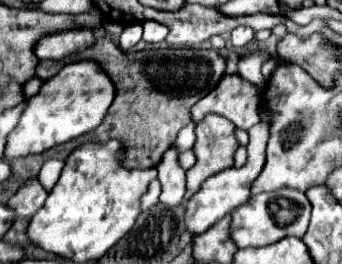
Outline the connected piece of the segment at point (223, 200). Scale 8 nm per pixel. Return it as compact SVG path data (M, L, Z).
M260 121L258 125L254 125L248 131L248 135L250 135L250 143L246 145L246 149L248 149L246 165L240 167L240 169L230 167L230 169L224 169L222 173L216 173L214 177L210 177L202 185L202 189L190 201L186 201L186 205L184 205L184 209L186 209L184 225L186 225L188 233L200 235L200 233L208 231L216 221L220 221L224 215L232 213L232 209L236 209L238 205L242 205L242 203L246 203L250 199L250 187L252 187L254 179L262 173L264 161L266 161L264 151L266 151L266 143L268 143L268 135L270 135L268 133L268 125L264 121Z

